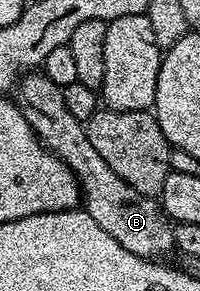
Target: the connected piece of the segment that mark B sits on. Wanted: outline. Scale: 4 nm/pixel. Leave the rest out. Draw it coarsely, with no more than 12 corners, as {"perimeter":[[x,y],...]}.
{"perimeter":[[41,70],[19,79],[38,141],[78,179],[84,211],[124,250],[173,253],[174,224],[88,142]]}

